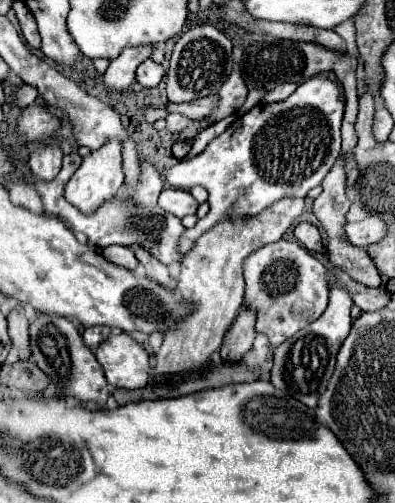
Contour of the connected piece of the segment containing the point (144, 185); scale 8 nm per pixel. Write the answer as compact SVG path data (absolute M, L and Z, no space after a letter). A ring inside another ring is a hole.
M70 153L64 155L64 163L62 163L62 171L54 181L34 181L34 189L40 195L42 203L44 203L44 213L46 215L56 215L60 219L64 219L74 231L82 231L88 235L88 239L98 245L98 247L108 247L108 245L142 245L146 251L150 251L158 261L162 261L164 265L170 263L180 263L182 261L182 253L178 251L178 241L184 233L184 225L180 223L178 217L166 213L164 209L158 207L158 193L162 191L164 183L158 175L158 171L154 169L152 163L142 161L142 177L138 185L122 185L118 197L114 201L104 203L96 213L92 215L84 215L80 213L74 205L70 205L64 199L64 185L68 183L68 179L74 174L74 171L81 164L81 157L78 153Z

